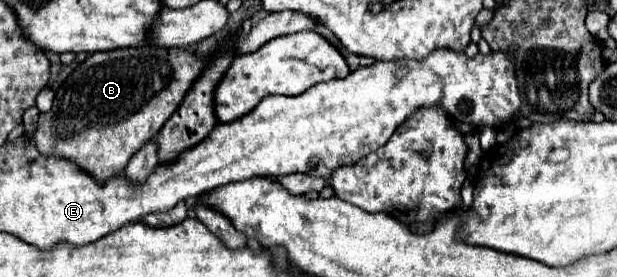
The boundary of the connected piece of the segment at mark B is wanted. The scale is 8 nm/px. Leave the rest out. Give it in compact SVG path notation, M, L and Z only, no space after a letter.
M157 45L89 55L61 83L51 111L41 113L35 133L37 149L43 155L75 161L99 181L119 175L131 155L173 115L205 61L189 51Z

